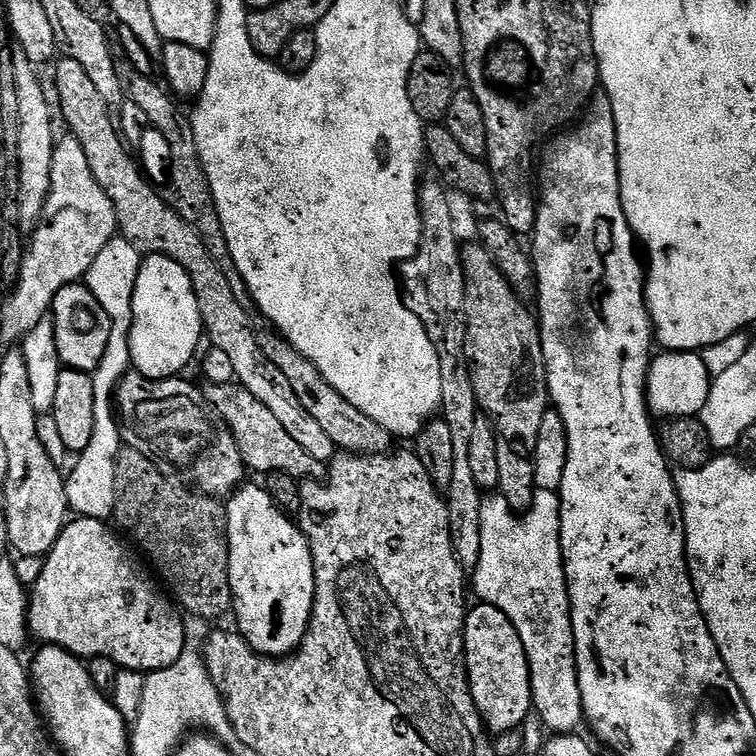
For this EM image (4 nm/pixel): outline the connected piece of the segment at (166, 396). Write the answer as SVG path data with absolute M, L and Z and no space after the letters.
M135 370L128 373L122 384L124 408L128 411L122 416L125 439L144 449L165 469L181 472L176 474L191 487L217 498L227 497L246 480L240 447L226 422L208 401L205 389L195 388L184 379L151 380Z

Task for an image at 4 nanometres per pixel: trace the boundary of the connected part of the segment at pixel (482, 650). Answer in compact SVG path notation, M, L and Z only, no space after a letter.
M483 602L477 605L469 611L468 623L464 626L464 650L472 697L489 733L514 732L523 729L524 719L534 712L528 654L514 622L510 622L498 606Z

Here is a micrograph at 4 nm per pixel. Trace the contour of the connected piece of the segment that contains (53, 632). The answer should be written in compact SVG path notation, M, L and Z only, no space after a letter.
M81 516L73 519L62 530L62 534L58 538L58 542L49 553L45 572L42 578L38 579L34 589L30 594L30 632L33 637L36 636L41 641L41 645L57 644L60 648L74 656L81 658L91 658L94 656L111 656L114 663L120 665L121 669L130 671L138 671L142 673L157 672L163 668L174 666L174 662L178 662L178 658L184 653L186 647L186 620L182 615L181 609L174 603L173 597L158 583L157 577L146 567L145 561L141 559L135 551L131 552L114 533L108 529L109 525L103 520L92 520L90 517Z

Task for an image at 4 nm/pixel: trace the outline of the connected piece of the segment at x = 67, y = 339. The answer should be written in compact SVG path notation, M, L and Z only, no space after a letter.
M77 282L60 291L52 304L51 315L56 325L56 341L61 365L69 369L92 374L100 367L107 348L114 341L113 324L110 314L103 309L87 284Z

